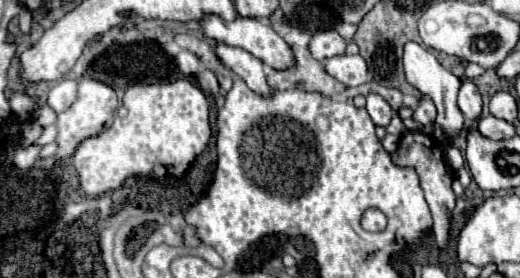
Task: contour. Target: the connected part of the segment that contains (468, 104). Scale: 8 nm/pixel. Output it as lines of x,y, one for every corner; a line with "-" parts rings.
463,80
457,102
459,102
459,108
461,108
467,122
475,122
475,120
481,118
483,100
481,100
481,94
479,94
477,86
471,80

